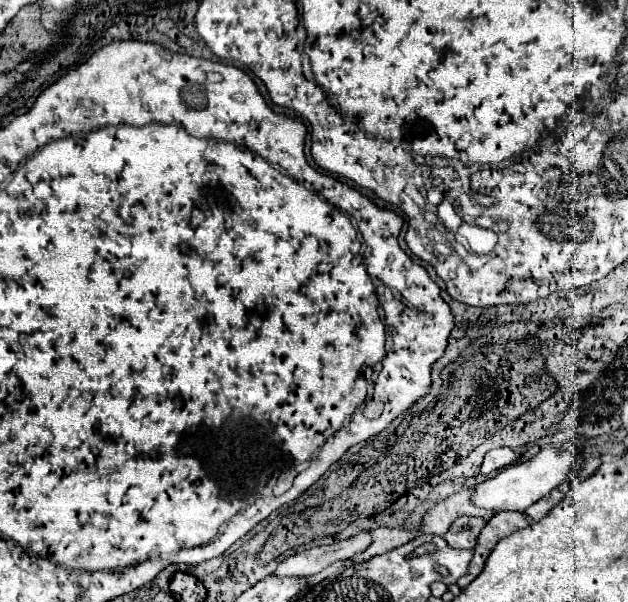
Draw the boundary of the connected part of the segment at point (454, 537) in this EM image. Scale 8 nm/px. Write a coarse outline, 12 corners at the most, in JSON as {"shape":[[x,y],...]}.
{"shape":[[460,517],[444,539],[454,549],[474,549],[486,521]]}

